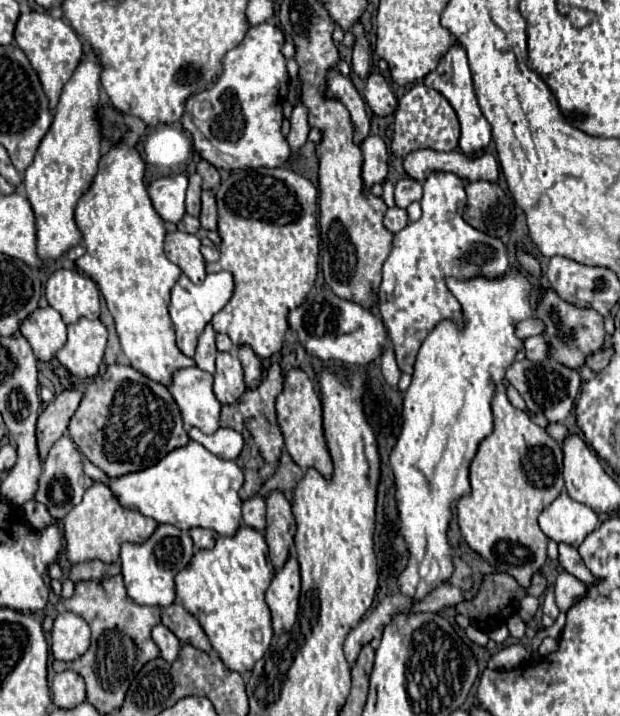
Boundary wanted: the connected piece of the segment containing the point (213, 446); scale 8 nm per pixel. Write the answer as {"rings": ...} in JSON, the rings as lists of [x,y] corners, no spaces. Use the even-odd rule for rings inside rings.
{"rings":[[[219,427],[213,435],[205,435],[199,429],[191,429],[189,437],[221,459],[237,459],[237,455],[243,449],[241,433],[227,427]]]}

